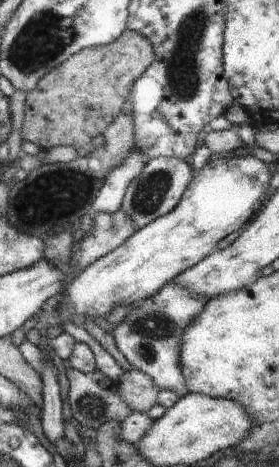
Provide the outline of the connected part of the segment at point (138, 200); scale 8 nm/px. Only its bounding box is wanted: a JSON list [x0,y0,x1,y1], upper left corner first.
[121,157,192,229]

